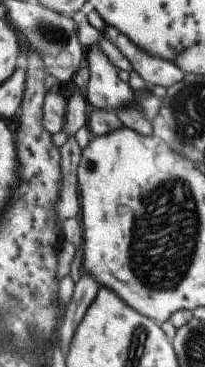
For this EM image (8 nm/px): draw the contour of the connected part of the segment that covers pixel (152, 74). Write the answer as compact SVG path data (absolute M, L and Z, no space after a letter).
M105 24L101 33L129 61L132 70L147 84L148 88L158 86L168 89L184 79L185 73L175 64L161 60L159 57L151 58L113 27Z

